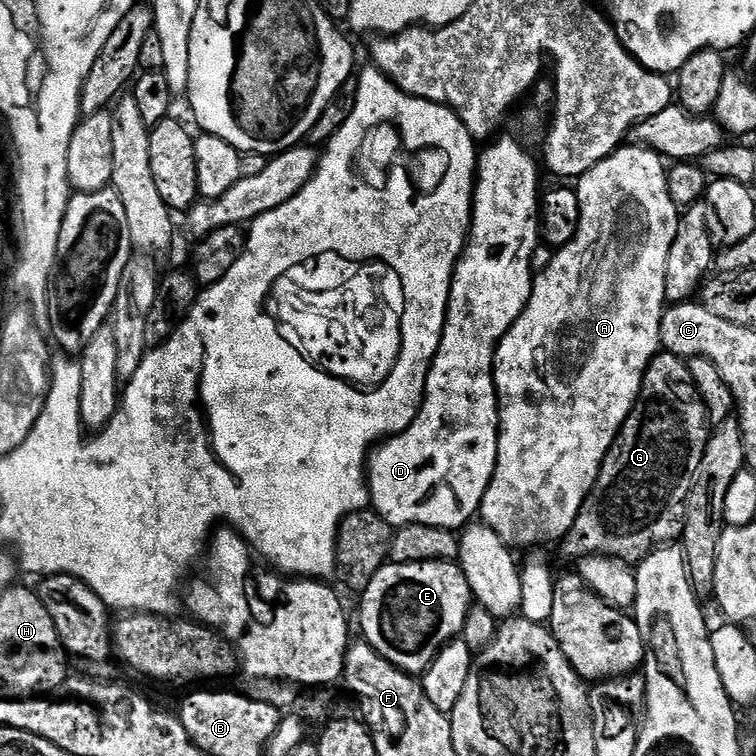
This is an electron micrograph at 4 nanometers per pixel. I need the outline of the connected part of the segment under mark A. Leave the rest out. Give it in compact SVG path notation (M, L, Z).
M621 146L607 156L598 166L594 166L575 185L582 218L578 230L570 242L555 249L546 270L535 273L532 281L532 293L522 310L522 314L510 326L510 330L500 340L496 356L492 359L492 377L496 387L496 406L500 409L500 437L498 438L498 458L496 469L490 478L490 486L480 503L479 519L502 542L513 550L528 548L531 544L540 544L543 540L563 541L565 534L574 526L586 498L592 493L594 482L600 473L606 454L612 449L621 426L632 413L640 399L644 371L661 351L660 331L666 307L666 262L670 258L670 246L674 246L674 234L678 234L678 222L682 212L677 208L674 198L670 198L668 173L665 161L659 152L639 146Z

